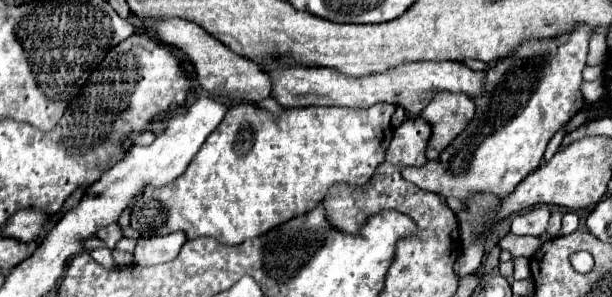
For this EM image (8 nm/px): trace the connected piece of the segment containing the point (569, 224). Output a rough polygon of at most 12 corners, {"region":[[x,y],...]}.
{"region":[[566,212],[560,236],[572,234],[578,228],[578,214]]}

